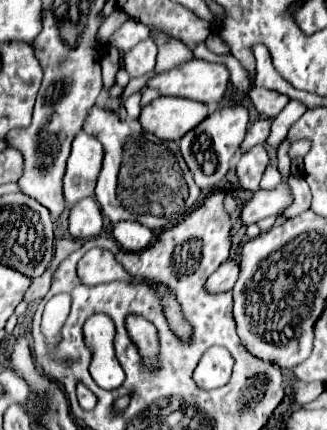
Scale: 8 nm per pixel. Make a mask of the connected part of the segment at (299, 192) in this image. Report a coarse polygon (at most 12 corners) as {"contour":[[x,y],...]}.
{"contour":[[291,175],[293,205],[281,215],[287,219],[311,205],[309,185],[301,175]]}

